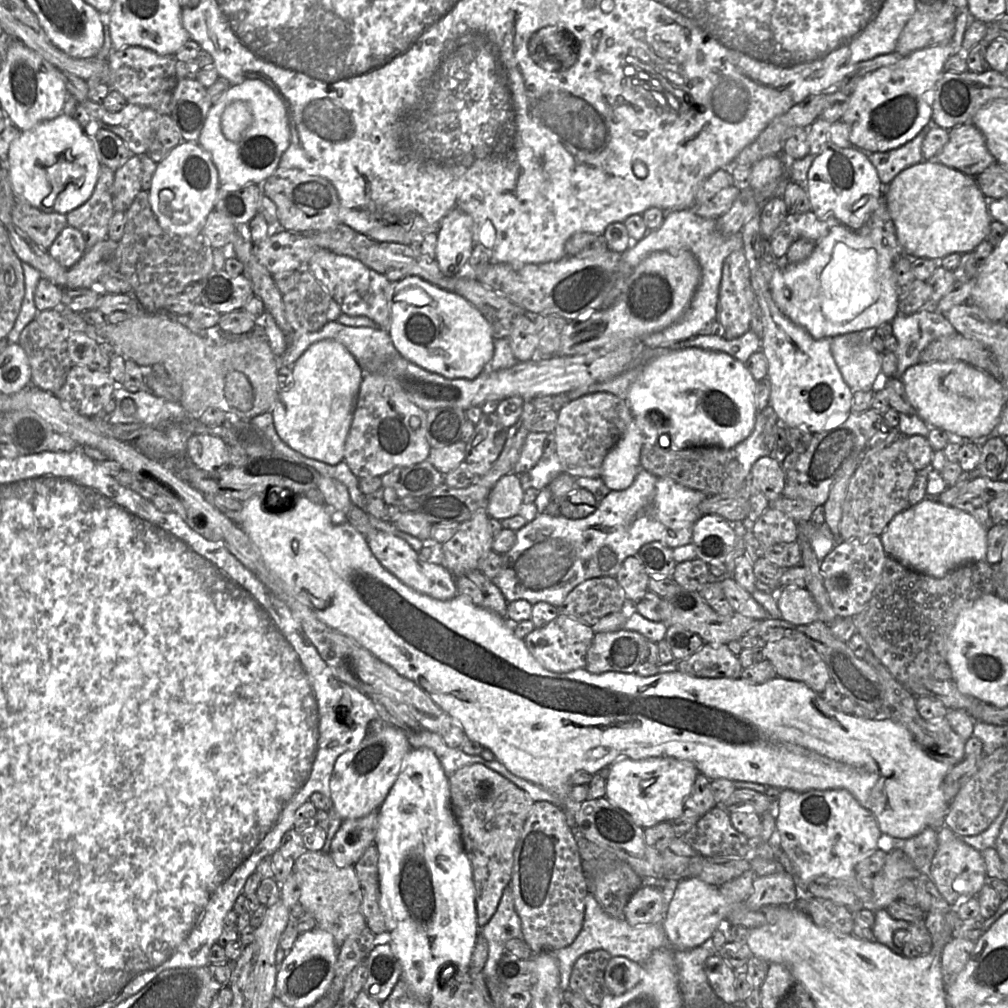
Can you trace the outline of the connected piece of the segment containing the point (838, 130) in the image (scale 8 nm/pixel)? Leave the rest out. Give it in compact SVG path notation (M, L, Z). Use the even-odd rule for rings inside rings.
M818 118L807 130L811 155L818 155L829 143L842 148L854 147L850 138L850 126L842 120L828 122Z

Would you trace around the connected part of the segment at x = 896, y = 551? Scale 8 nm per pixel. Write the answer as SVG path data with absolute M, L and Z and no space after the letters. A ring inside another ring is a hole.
M924 498L895 515L880 535L886 554L916 572L941 578L951 570L967 563L986 560L988 528L979 524L970 514L945 505L937 499Z

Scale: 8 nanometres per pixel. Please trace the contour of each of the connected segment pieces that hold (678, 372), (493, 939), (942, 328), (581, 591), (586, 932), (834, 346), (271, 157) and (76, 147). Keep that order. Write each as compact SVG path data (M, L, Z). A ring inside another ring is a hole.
M695 347L669 351L646 362L626 400L642 437L644 434L651 443L668 450L696 446L732 449L749 436L757 413L756 380L745 364L729 354Z
M511 881L504 889L498 907L489 922L480 928L488 943L488 956L483 968L485 978L493 985L500 984L497 967L504 954L504 947L510 939L522 939L520 918L515 911Z
M934 307L922 308L910 315L903 315L899 313L891 321L891 325L893 335L896 337L898 342L897 349L894 352L897 358L895 378L898 379L901 378L909 366L919 363L920 353L928 346L929 343L957 333L946 317L944 317L942 313L934 310Z
M615 577L588 579L577 585L558 607L560 614L590 626L602 617L621 611L627 599Z
M588 893L585 897L585 912L582 929L579 932L576 939L569 946L556 951L543 951L543 952L553 952L558 960L559 972L560 972L560 988L562 993L569 989L569 981L572 968L576 960L584 953L593 951L593 950L605 950L610 953L612 956L623 956L632 961L635 961L643 965L651 956L653 951L657 949L671 949L672 945L668 941L665 931L663 929L662 923L648 924L648 925L629 925L624 919L616 919L609 914L607 914L594 895Z
M876 328L834 336L830 342L833 358L843 380L854 391L873 391L881 362L872 347Z
M247 79L231 85L209 109L198 143L209 152L217 168L219 186L243 187L264 182L279 167L280 159L290 145L286 104L270 85L260 79ZM234 101L242 101L249 106L253 121L240 140L232 142L222 133L221 117L226 106Z
M64 113L23 131L11 142L7 159L16 198L47 213L67 214L84 204L95 189L100 167L92 139L73 117Z

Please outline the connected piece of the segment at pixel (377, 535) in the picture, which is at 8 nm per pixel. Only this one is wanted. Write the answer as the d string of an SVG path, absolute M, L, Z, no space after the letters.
M372 530L365 537L376 559L410 588L438 600L449 600L457 595L455 577L441 564L423 561L418 552L402 538L380 530Z

